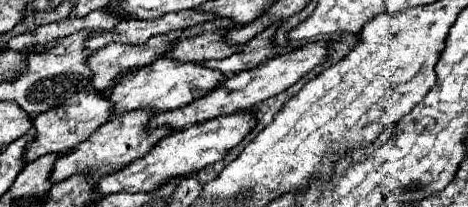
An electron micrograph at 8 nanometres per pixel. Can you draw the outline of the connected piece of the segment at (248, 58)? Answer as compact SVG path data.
M274 26L274 28L268 28L266 32L256 34L256 36L244 46L244 50L240 50L240 52L228 56L228 58L222 58L222 60L206 60L206 62L202 62L202 66L220 70L220 72L228 78L228 76L234 76L234 74L238 74L238 72L244 72L244 70L250 70L250 68L254 68L254 66L264 64L266 60L270 60L272 56L276 56L276 54L282 52L282 50L294 50L292 46L274 48L272 42L270 42L274 30L276 30L276 26Z

